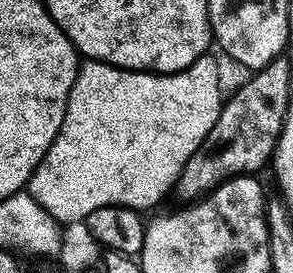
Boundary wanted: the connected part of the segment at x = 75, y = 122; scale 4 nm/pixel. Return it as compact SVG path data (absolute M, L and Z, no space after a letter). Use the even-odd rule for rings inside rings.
M208 53L197 57L193 65L171 75L130 71L96 59L86 60L73 81L73 89L69 89L61 129L31 174L25 188L27 194L60 225L82 224L93 209L101 209L105 205L128 207L140 213L147 213L150 207L157 206L166 195L174 192L181 169L185 169L185 161L199 151L205 137L209 137L209 129L217 125L217 117L225 102L225 91L223 95L219 88L219 63L213 55Z

